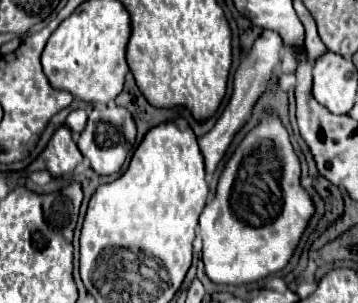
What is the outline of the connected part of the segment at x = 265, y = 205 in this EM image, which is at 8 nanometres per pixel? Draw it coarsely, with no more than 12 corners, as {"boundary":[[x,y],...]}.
{"boundary":[[274,116],[200,216],[214,284],[282,270],[314,212]]}

